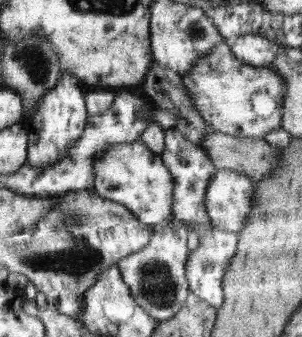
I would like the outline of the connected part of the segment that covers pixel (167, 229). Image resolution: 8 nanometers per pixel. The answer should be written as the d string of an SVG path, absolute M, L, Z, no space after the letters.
M175 217L151 227L150 241L143 249L127 256L117 264L123 279L130 286L134 299L158 321L174 317L189 297L189 278L186 276L187 229L185 222Z

